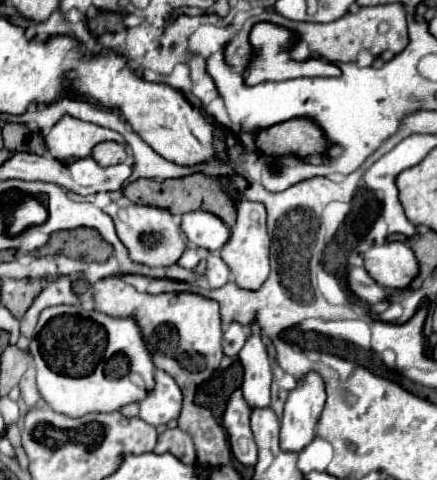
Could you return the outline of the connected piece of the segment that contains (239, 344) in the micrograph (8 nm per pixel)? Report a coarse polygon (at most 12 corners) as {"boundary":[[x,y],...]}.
{"boundary":[[233,321],[223,333],[223,351],[235,357],[247,339],[247,327]]}

